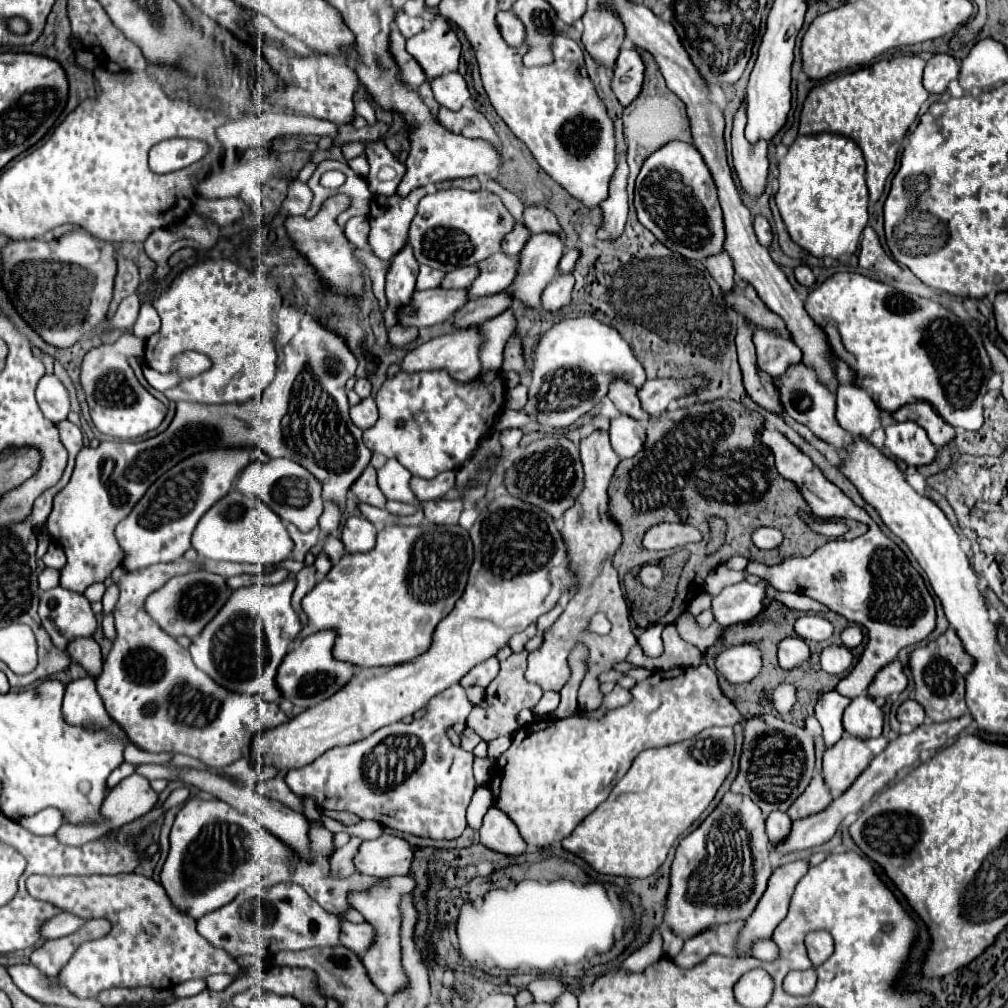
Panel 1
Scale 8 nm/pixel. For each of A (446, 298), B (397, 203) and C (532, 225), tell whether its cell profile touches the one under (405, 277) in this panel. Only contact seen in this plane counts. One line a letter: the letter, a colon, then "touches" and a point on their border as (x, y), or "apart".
A: touches (396, 316)
B: touches (398, 252)
C: apart

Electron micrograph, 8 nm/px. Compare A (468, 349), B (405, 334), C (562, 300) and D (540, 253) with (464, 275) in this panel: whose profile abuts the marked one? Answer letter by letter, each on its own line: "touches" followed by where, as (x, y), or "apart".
A: apart
B: apart
C: apart
D: apart

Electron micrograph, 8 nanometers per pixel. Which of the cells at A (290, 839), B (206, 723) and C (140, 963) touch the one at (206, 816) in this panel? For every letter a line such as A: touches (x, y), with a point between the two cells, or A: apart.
A: touches (273, 834)
B: apart
C: touches (174, 904)

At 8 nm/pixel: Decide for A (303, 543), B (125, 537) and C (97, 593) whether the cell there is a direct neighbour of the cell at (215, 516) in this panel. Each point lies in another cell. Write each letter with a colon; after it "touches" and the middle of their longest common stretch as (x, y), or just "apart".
A: touches (289, 534)
B: touches (206, 512)
C: apart

